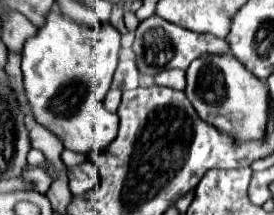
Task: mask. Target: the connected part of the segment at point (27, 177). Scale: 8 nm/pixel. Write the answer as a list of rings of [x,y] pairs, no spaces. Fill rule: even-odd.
[[[30,170],[24,174],[24,182],[30,184],[36,192],[46,194],[50,188],[50,176],[44,170]]]

